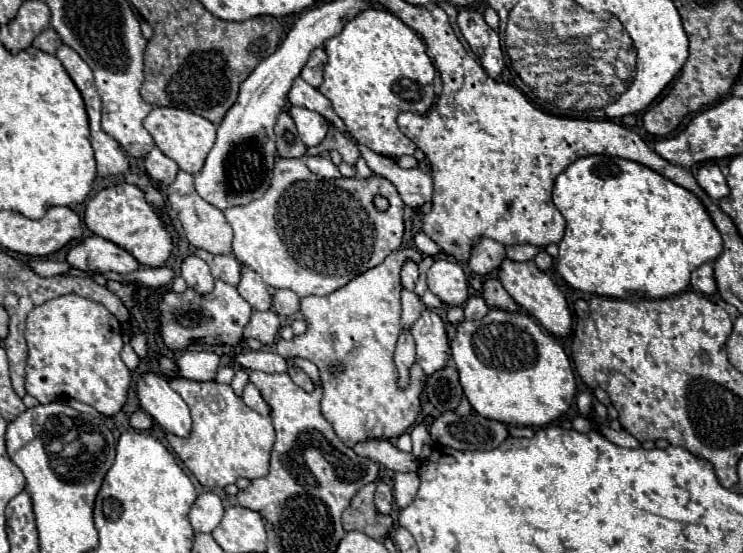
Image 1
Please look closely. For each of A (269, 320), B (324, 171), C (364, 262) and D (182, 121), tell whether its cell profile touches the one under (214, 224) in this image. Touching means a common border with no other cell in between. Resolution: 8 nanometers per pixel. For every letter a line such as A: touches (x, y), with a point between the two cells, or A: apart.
A: apart
B: apart
C: touches (232, 231)
D: touches (186, 172)

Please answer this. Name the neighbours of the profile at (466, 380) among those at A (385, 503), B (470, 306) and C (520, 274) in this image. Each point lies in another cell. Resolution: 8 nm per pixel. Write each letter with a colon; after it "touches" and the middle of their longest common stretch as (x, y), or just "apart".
A: apart
B: touches (478, 318)
C: touches (538, 323)

